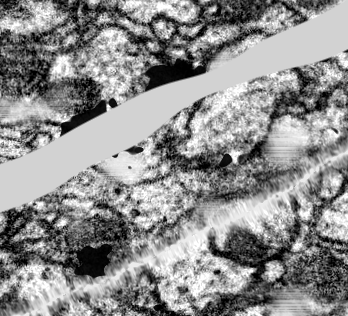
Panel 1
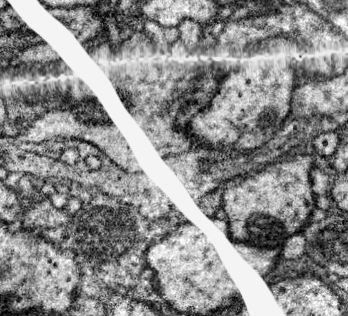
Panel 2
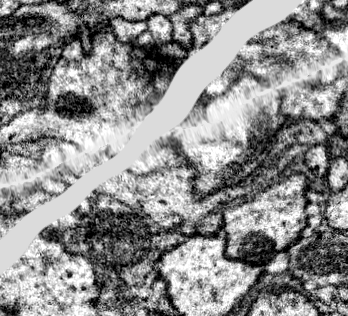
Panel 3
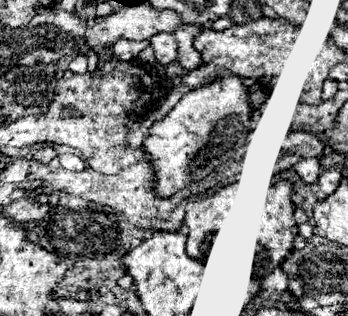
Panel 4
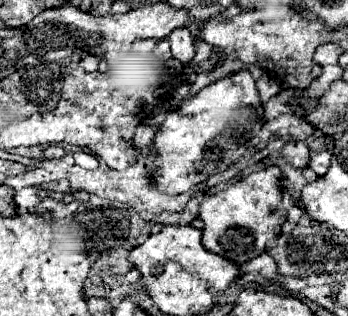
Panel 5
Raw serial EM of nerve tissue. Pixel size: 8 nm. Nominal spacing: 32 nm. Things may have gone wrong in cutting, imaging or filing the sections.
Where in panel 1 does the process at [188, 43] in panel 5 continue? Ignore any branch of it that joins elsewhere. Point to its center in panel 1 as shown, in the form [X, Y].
[165, 29]

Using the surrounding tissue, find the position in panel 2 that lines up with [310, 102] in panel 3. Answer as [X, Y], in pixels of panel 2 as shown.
[323, 95]

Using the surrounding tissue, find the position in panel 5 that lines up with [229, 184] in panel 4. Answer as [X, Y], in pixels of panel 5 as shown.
[245, 174]

